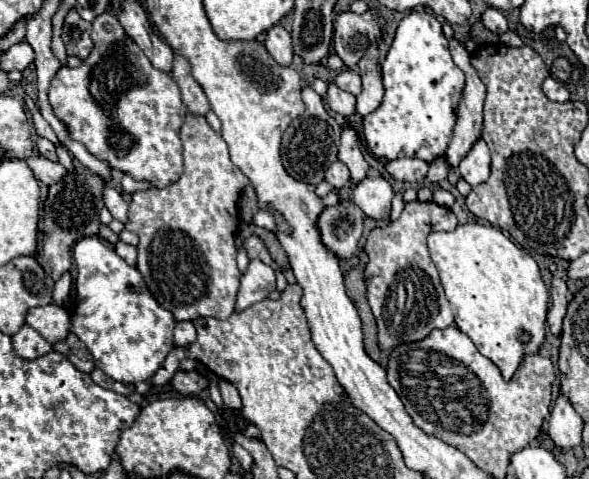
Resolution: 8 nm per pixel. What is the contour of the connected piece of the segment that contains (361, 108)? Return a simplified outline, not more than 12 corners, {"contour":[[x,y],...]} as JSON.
{"contour":[[378,44],[358,62],[362,92],[356,114],[374,112],[384,96]]}

